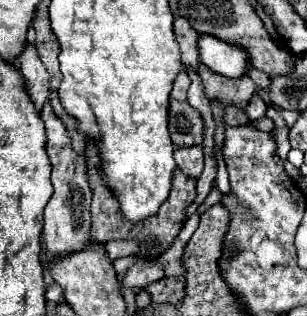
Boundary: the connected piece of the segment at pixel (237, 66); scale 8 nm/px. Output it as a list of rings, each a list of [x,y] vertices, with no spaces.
[[[200,35],[198,39],[200,63],[206,65],[212,73],[238,79],[244,77],[250,69],[248,53],[240,45],[226,43],[212,35]]]

